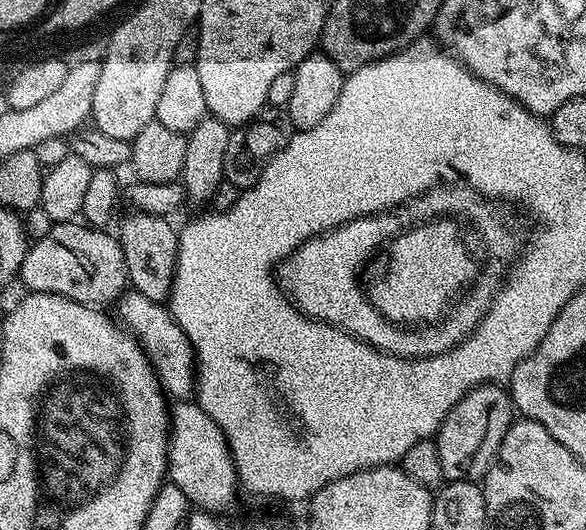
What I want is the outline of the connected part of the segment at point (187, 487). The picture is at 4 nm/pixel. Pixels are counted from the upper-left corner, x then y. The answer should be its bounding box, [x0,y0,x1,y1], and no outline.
[167,400,238,514]

